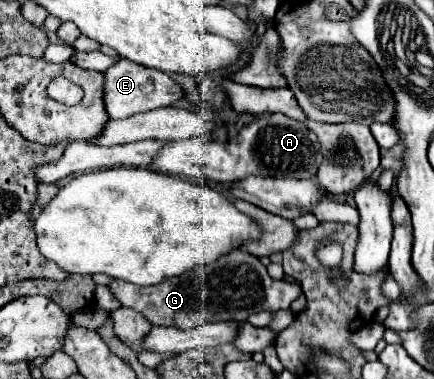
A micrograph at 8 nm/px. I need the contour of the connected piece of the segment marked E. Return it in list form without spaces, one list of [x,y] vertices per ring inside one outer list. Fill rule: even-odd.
[[[121,58],[111,68],[103,72],[103,102],[109,118],[127,118],[139,112],[149,112],[161,106],[171,106],[175,100],[183,98],[183,90],[177,82],[173,82],[167,74],[159,70],[151,70],[145,66],[139,66],[131,60]]]

